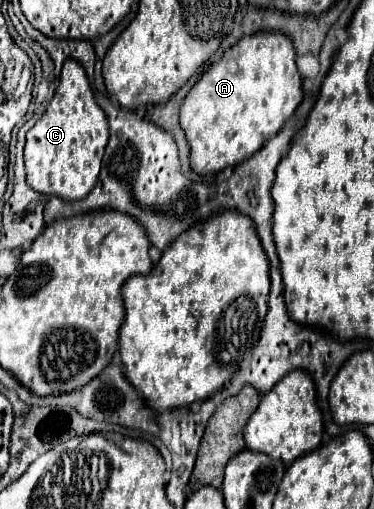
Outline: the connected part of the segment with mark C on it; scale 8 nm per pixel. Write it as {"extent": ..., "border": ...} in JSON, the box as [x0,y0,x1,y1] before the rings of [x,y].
{"extent":[25,58,109,200],"border":[[[69,58],[63,64],[57,90],[55,90],[45,114],[27,132],[27,142],[25,142],[27,184],[41,194],[59,196],[63,200],[85,198],[93,190],[93,186],[97,184],[101,158],[103,158],[107,140],[109,140],[109,124],[107,124],[107,118],[105,118],[105,112],[93,100],[93,92],[91,92],[91,86],[89,86],[89,80],[87,80],[87,74],[83,70],[83,66],[77,60]]]}

